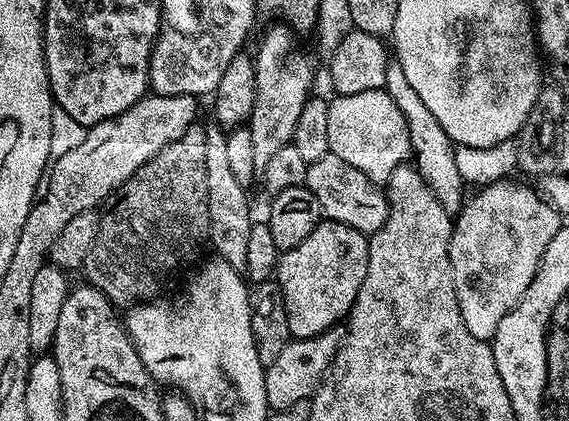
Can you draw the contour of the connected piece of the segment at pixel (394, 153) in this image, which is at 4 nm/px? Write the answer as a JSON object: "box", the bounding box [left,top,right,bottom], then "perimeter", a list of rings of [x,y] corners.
{"box":[328,89,413,183],"perimeter":[[[384,89],[342,94],[334,99],[329,102],[328,111],[329,153],[347,160],[351,168],[359,168],[373,182],[388,183],[391,172],[406,165],[413,152],[403,112],[399,112],[395,100]]]}

